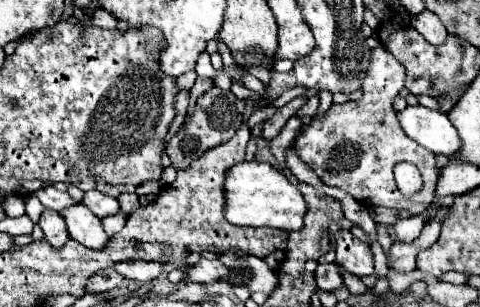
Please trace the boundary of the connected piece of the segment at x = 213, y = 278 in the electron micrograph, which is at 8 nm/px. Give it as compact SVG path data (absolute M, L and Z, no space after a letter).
M202 258L200 264L188 270L186 282L202 282L202 284L212 284L218 280L228 280L230 270L220 262L220 260L206 260Z

